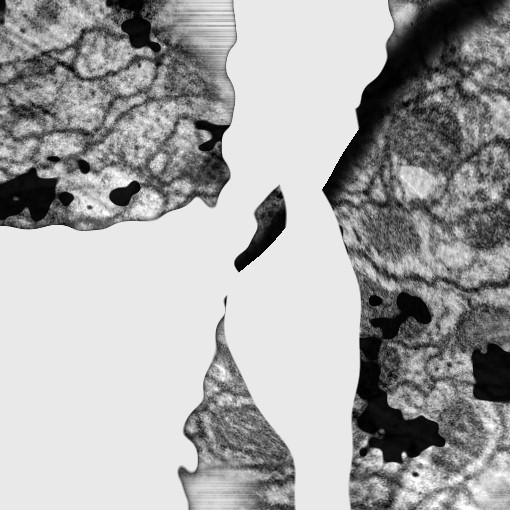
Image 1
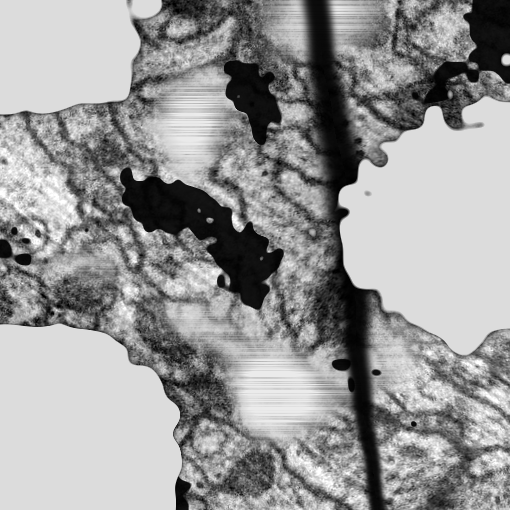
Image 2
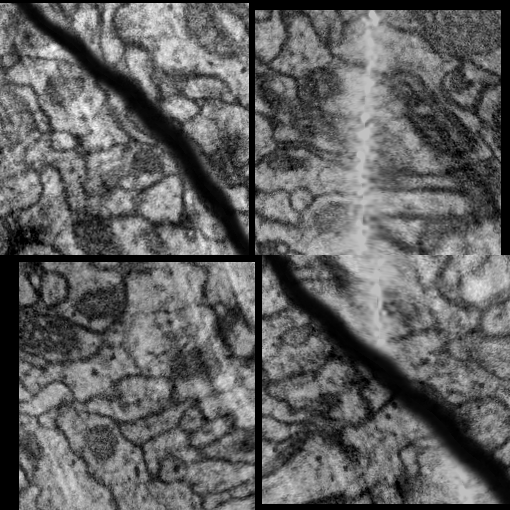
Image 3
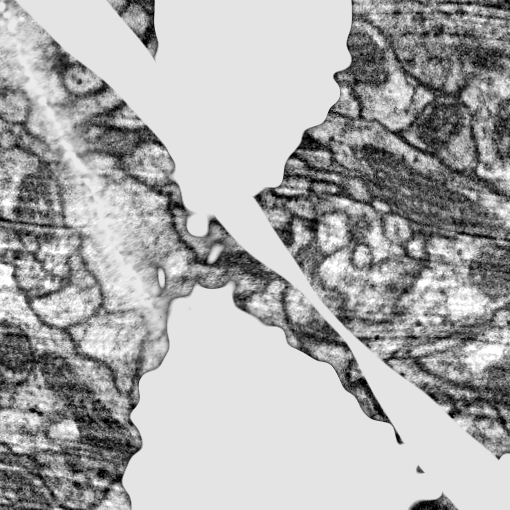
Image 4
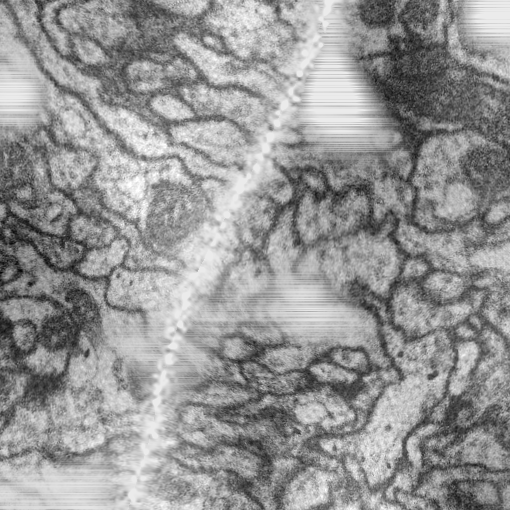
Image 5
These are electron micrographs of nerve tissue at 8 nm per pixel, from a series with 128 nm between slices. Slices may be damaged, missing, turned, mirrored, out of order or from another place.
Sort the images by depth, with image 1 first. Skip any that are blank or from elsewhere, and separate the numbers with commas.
1, 2, 4, 5, 3

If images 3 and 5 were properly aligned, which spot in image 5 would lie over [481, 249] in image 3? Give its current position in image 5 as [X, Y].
[454, 163]

